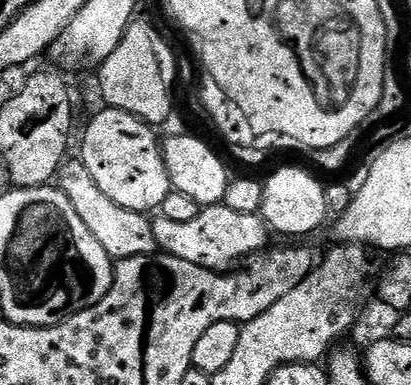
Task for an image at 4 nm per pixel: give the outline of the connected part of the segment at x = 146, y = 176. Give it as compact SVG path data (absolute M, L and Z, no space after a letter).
M101 107L101 112L84 128L84 141L80 144L79 159L84 161L90 178L110 202L118 202L126 210L155 213L163 209L166 198L174 191L161 141L156 141L153 125L146 124L126 110Z

